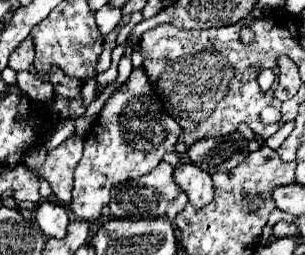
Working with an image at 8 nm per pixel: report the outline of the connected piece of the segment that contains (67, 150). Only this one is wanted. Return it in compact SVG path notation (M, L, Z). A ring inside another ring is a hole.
M69 137L65 143L61 143L57 149L47 151L47 159L41 165L41 171L37 171L37 177L43 177L49 181L53 195L63 201L65 205L71 203L71 191L73 191L73 173L81 159L83 151L83 139L81 137Z

